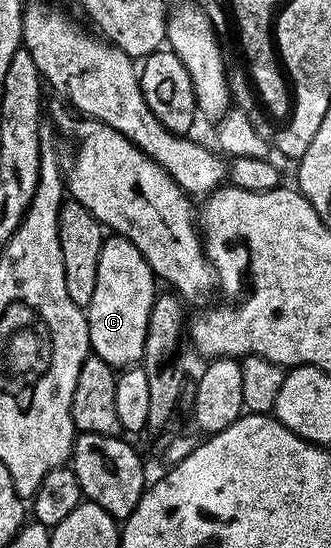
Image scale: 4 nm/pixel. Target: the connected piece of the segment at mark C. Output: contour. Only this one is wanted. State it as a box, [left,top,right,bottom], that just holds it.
[86,234,154,369]

